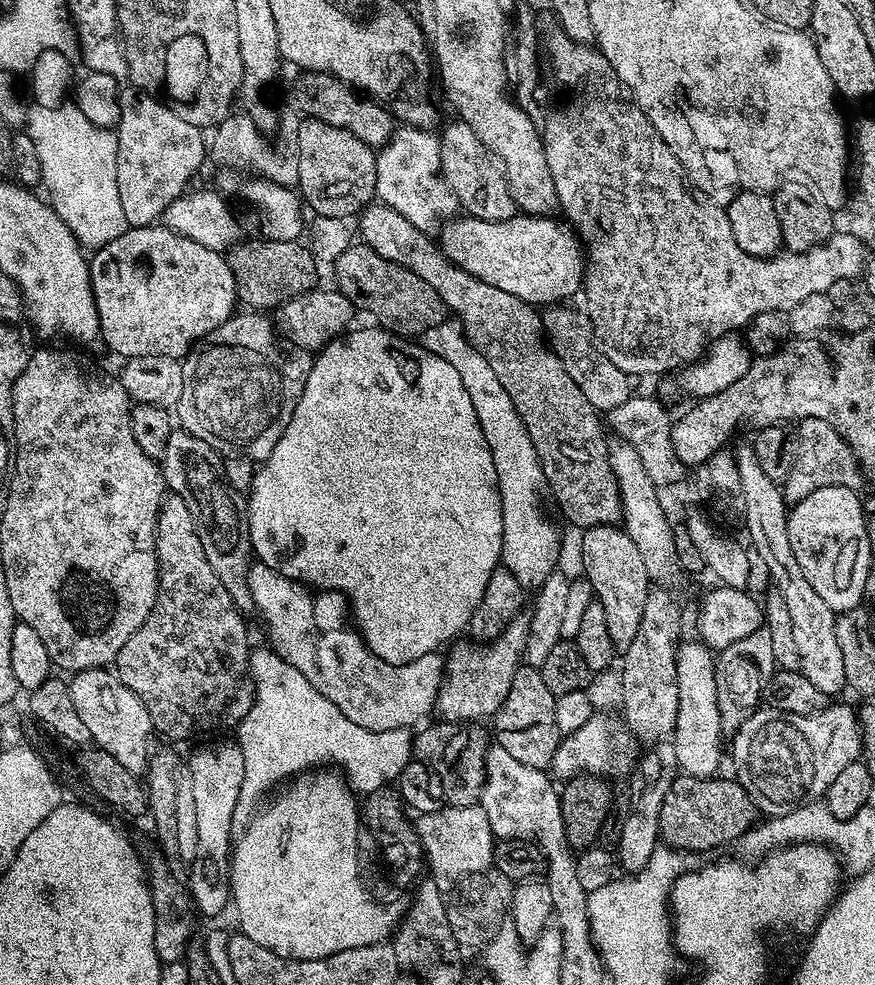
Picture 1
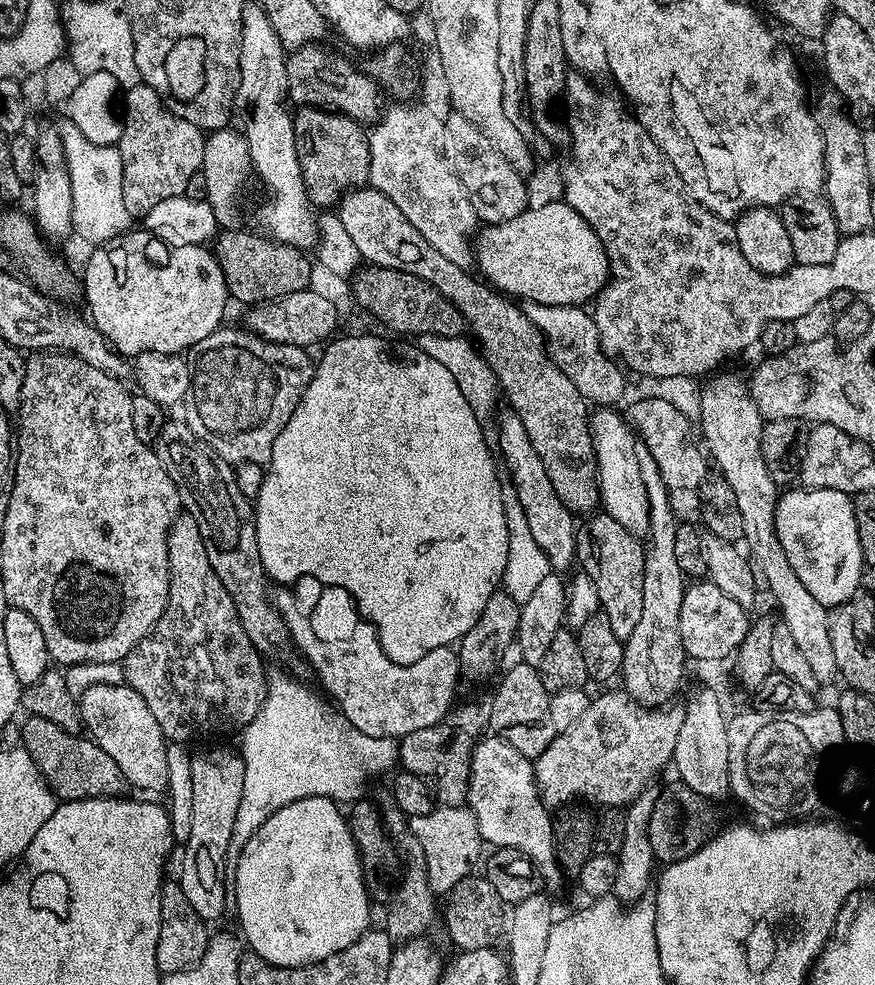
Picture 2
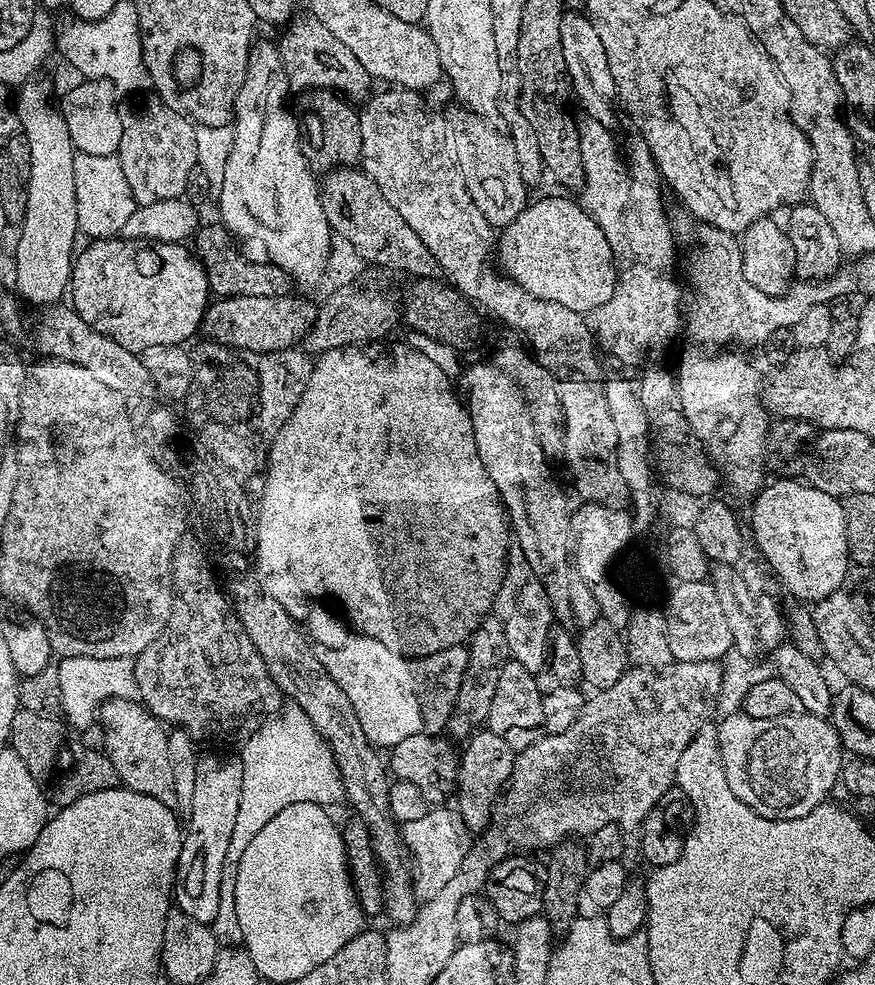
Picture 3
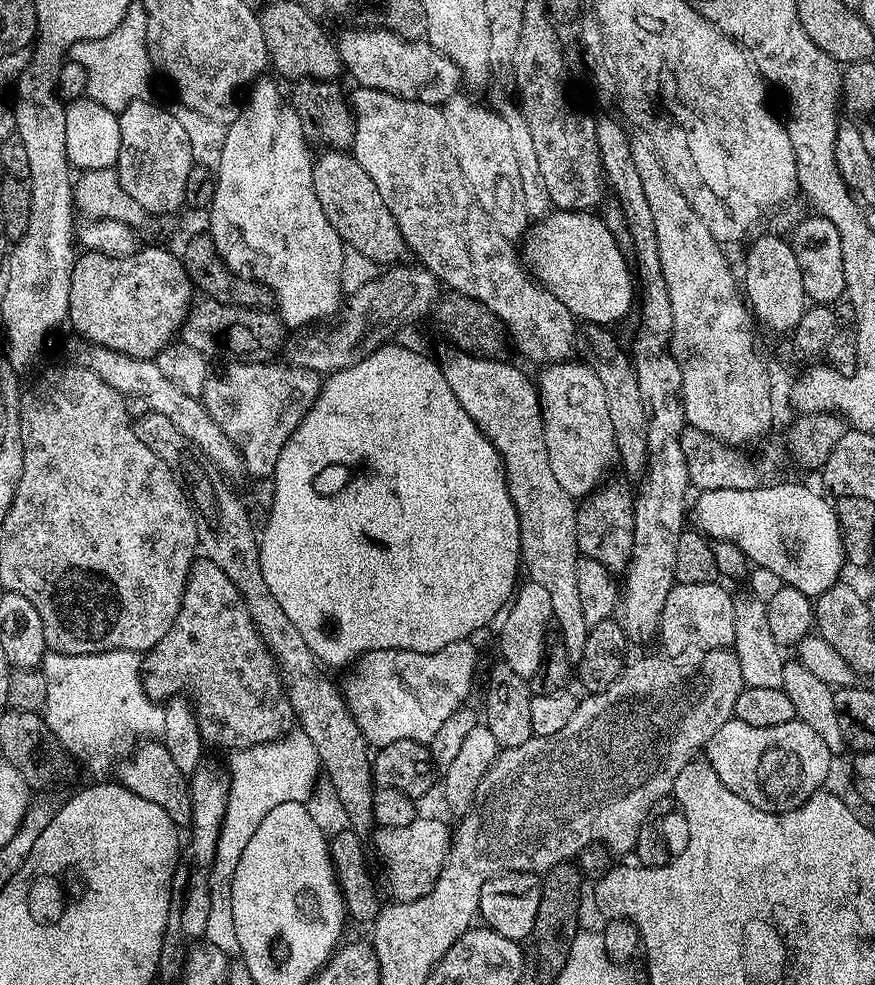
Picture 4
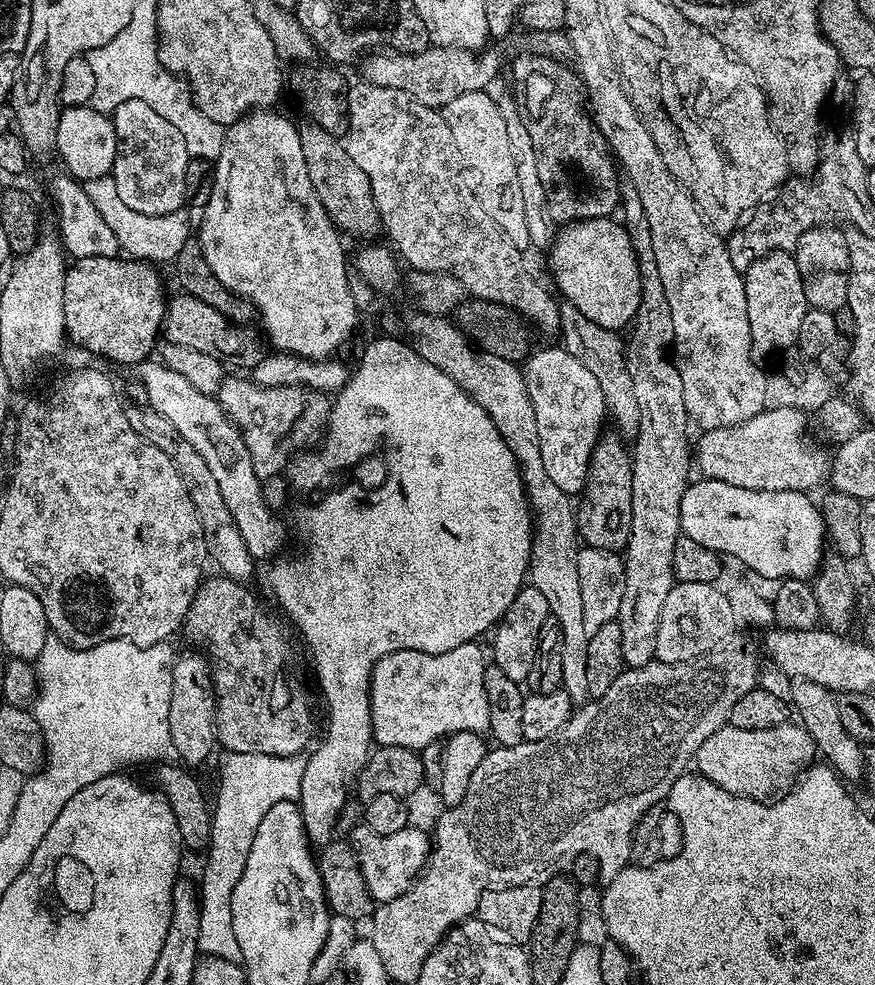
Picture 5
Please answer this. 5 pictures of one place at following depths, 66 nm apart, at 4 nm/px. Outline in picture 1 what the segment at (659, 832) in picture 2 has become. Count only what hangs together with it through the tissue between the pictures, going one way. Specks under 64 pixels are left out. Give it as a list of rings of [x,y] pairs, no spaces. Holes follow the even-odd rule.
[[[677,775],[661,802],[659,839],[669,848],[701,854],[710,848],[720,848],[731,840],[739,841],[756,827],[762,813],[734,778],[701,778]]]

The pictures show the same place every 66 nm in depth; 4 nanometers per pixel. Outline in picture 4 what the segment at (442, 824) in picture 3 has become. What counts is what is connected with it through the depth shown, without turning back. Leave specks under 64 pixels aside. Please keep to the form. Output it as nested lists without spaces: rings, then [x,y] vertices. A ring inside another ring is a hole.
[[[424,815],[410,822],[410,826],[380,828],[375,833],[376,844],[380,847],[380,860],[384,863],[384,880],[392,891],[393,901],[409,904],[432,889],[452,849],[453,835],[451,827],[447,828],[442,821],[431,820]]]

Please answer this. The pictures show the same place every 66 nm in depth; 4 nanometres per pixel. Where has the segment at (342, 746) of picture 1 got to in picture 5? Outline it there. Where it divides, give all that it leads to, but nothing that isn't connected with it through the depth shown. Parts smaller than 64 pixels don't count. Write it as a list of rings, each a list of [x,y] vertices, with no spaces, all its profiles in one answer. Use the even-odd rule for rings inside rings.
[[[229,752],[223,757],[224,765],[220,768],[220,785],[216,788],[216,800],[211,805],[212,809],[212,834],[210,842],[206,849],[206,857],[208,861],[204,864],[204,873],[198,879],[198,891],[200,894],[200,917],[198,918],[198,946],[204,956],[217,956],[222,960],[240,960],[240,951],[238,950],[238,938],[234,938],[234,926],[230,918],[230,898],[234,898],[234,888],[238,886],[238,878],[242,878],[242,870],[246,870],[246,858],[250,858],[250,846],[254,842],[254,834],[258,830],[258,822],[262,822],[262,818],[266,814],[266,810],[270,810],[270,806],[274,806],[277,802],[286,802],[287,800],[299,801],[300,791],[302,790],[302,770],[304,769],[304,760],[300,756],[271,756],[270,754],[238,754],[237,752]]]

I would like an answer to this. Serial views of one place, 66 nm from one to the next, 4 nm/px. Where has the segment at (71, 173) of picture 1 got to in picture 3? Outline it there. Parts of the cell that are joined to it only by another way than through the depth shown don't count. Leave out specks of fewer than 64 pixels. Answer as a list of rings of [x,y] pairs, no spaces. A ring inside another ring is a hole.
[[[77,152],[74,158],[74,190],[78,206],[77,229],[92,240],[107,240],[120,234],[138,207],[126,182],[126,174],[122,174],[119,155],[99,156]]]

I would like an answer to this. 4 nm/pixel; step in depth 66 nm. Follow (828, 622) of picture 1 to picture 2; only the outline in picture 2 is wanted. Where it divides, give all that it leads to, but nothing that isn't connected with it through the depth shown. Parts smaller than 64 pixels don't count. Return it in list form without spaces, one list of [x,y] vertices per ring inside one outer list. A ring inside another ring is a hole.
[[[717,375],[715,378],[717,380],[709,379],[708,385],[704,388],[704,393],[700,396],[700,424],[698,420],[698,428],[704,431],[704,440],[703,443],[706,445],[706,452],[709,457],[714,461],[715,467],[716,464],[720,467],[719,475],[728,483],[730,490],[737,498],[738,502],[738,514],[740,516],[740,526],[744,531],[743,539],[748,542],[748,548],[752,551],[750,554],[752,560],[757,560],[757,562],[762,565],[762,571],[766,574],[766,582],[768,583],[768,592],[770,596],[773,596],[776,599],[776,604],[780,607],[780,616],[779,619],[790,629],[790,638],[794,638],[794,643],[802,649],[802,655],[806,657],[806,662],[810,665],[810,670],[814,670],[817,681],[824,682],[828,680],[831,676],[835,677],[837,675],[836,663],[834,662],[834,646],[830,646],[830,632],[828,626],[828,613],[829,609],[822,603],[818,602],[818,598],[814,598],[814,594],[810,594],[810,590],[806,590],[806,586],[802,586],[802,578],[798,578],[798,574],[794,574],[794,566],[790,566],[789,560],[786,558],[786,550],[782,550],[782,542],[778,542],[778,534],[776,533],[776,501],[778,499],[778,485],[774,482],[774,478],[770,478],[770,470],[766,470],[766,458],[762,458],[762,430],[765,426],[765,419],[760,414],[760,407],[756,405],[755,400],[752,399],[752,393],[750,391],[749,385],[744,384],[736,376],[720,376]]]

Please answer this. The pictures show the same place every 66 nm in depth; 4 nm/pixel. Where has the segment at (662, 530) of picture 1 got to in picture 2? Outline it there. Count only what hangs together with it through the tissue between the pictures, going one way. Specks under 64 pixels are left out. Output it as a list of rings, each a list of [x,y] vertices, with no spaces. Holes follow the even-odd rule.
[[[600,406],[590,416],[590,448],[594,453],[596,475],[600,486],[600,504],[626,530],[637,534],[647,533],[648,508],[646,487],[638,470],[635,448],[638,445],[627,419],[608,406]]]

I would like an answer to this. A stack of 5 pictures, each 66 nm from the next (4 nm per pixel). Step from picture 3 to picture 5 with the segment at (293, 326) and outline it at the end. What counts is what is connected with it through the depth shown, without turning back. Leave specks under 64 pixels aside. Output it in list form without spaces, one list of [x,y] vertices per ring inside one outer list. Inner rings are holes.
[[[181,291],[179,295],[173,300],[171,297],[164,309],[162,336],[167,343],[190,346],[190,350],[210,354],[210,358],[218,358],[220,364],[232,370],[255,370],[263,365],[266,344],[259,331],[256,333],[252,328],[243,328],[242,325],[227,320],[224,312],[214,310],[214,306],[206,306],[206,302],[194,298],[188,292]]]

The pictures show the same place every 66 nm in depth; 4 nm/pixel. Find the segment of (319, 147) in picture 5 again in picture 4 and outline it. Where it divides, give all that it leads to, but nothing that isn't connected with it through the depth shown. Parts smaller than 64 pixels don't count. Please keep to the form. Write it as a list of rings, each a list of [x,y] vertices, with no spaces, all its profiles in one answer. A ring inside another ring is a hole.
[[[324,150],[312,162],[312,181],[314,194],[318,194],[318,203],[322,205],[322,214],[338,230],[345,245],[372,259],[378,266],[396,266],[401,263],[410,249],[402,238],[394,216],[382,202],[378,186],[362,166],[358,166],[355,156],[348,150]]]

